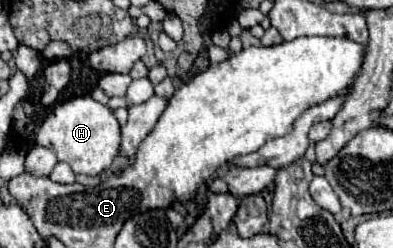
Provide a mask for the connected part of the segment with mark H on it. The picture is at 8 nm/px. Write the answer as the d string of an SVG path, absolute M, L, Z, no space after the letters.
M90 96L75 97L74 100L58 104L48 114L48 118L36 130L36 144L54 150L58 160L66 162L74 174L98 176L108 170L112 160L118 156L120 124L108 106L96 102Z

